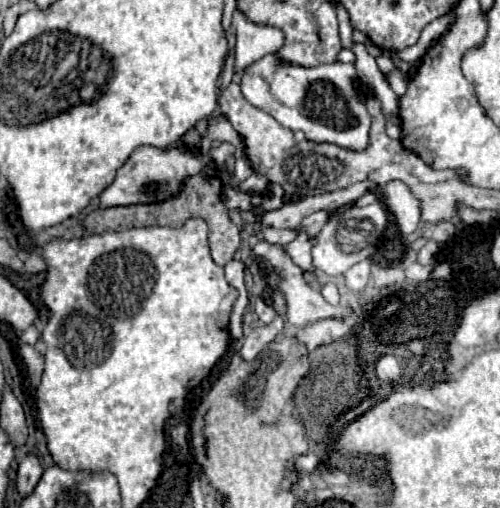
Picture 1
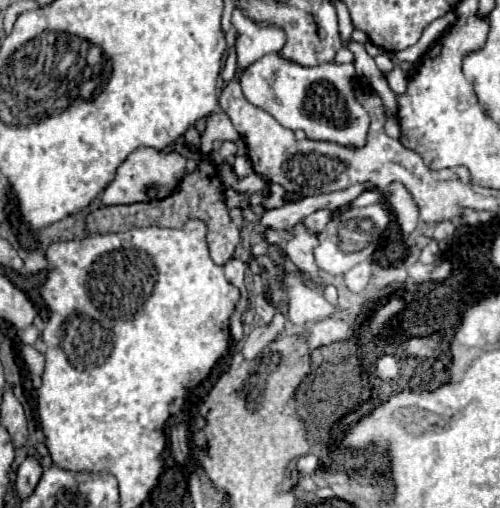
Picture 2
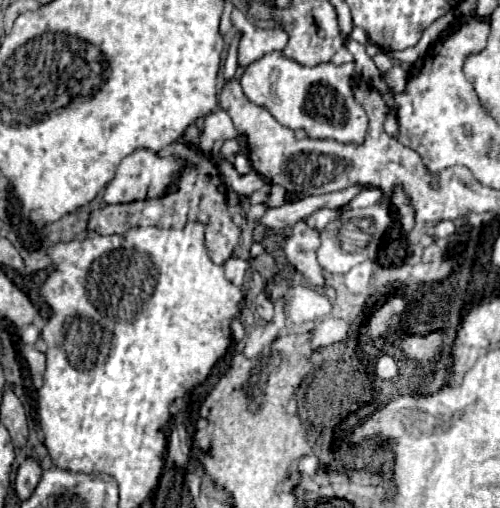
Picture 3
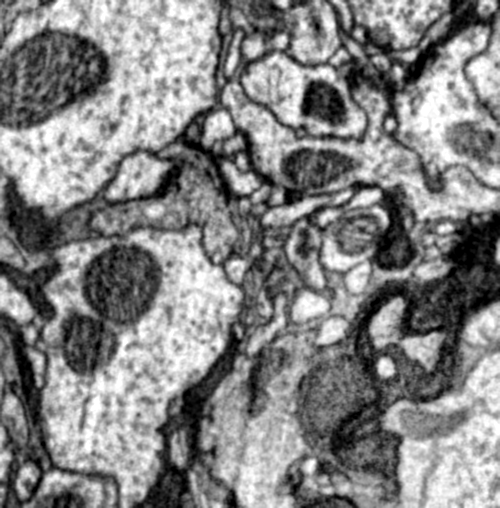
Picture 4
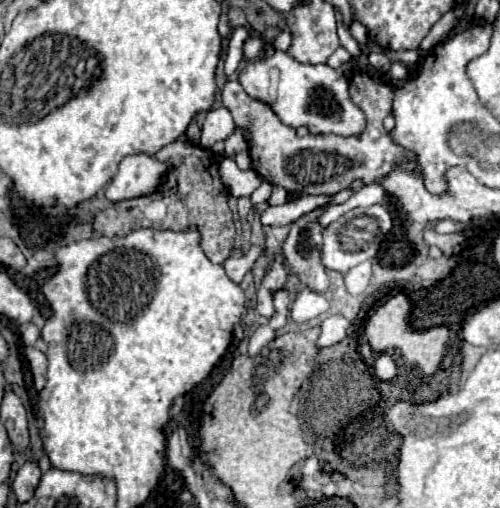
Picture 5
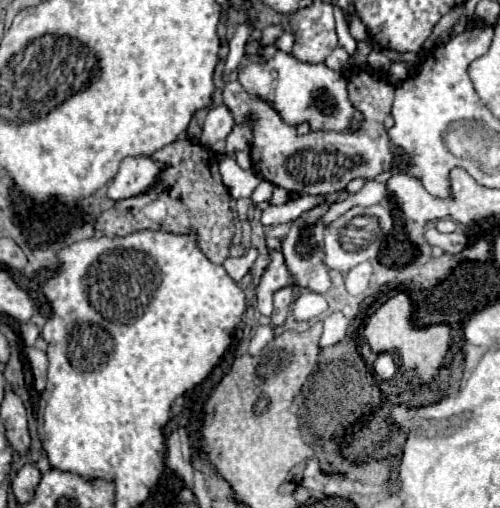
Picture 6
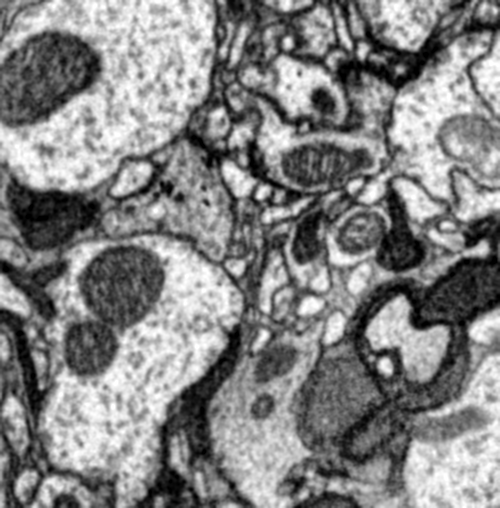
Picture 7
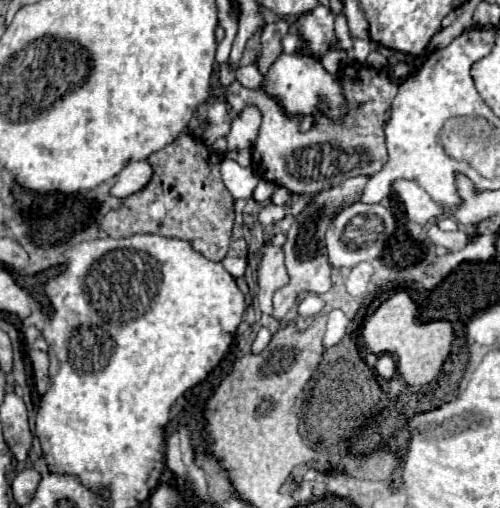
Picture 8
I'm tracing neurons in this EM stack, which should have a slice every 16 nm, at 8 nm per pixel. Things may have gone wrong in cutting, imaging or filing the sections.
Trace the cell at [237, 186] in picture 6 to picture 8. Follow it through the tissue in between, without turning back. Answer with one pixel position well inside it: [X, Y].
[240, 181]

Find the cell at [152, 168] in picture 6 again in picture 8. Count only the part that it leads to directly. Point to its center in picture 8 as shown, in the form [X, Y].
[136, 175]

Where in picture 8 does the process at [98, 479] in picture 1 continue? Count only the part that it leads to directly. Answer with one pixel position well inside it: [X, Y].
[62, 506]

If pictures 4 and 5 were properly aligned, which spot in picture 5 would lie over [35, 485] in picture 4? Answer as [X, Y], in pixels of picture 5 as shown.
[35, 485]

